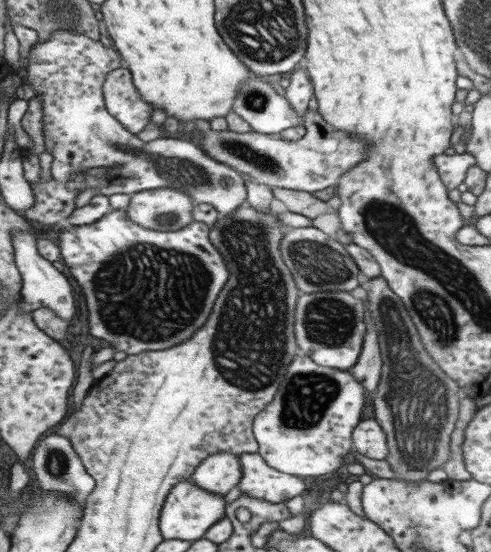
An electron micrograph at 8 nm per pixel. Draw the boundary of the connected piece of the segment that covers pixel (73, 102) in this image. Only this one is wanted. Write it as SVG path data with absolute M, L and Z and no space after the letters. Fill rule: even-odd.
M58 29L47 41L35 43L30 47L27 60L27 77L25 82L37 92L37 97L42 100L43 127L45 149L52 154L50 177L48 181L39 179L38 184L32 188L37 196L37 203L22 213L29 220L40 221L41 225L51 225L66 221L73 215L73 211L80 206L81 194L84 191L95 193L95 187L101 189L97 195L127 195L139 194L140 191L155 190L159 188L179 188L185 191L193 203L211 203L221 215L231 215L245 205L247 199L247 177L235 168L213 159L209 154L199 149L197 145L181 135L167 136L163 139L145 142L137 139L137 135L127 131L125 127L106 106L103 95L103 84L111 72L119 70L124 61L115 47L105 47L101 41L91 36L75 33L67 29ZM95 167L104 167L106 173L103 178L90 176L87 171Z

